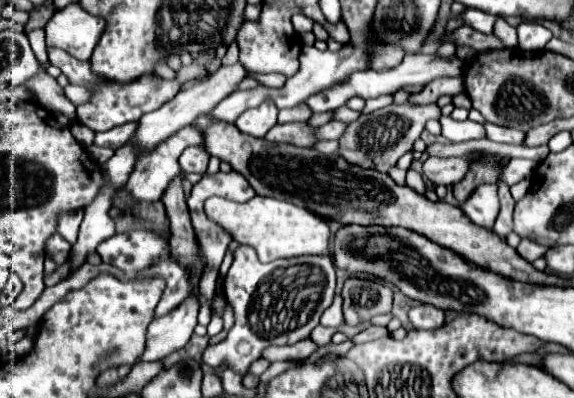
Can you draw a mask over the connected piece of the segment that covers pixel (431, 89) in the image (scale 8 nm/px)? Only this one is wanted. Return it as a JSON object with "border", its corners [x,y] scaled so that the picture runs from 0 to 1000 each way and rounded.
{"border":[[[807,191],[761,196],[761,201],[747,206],[737,231],[720,236],[713,251],[723,256],[723,261],[747,261],[747,256],[761,256],[761,246],[772,241],[772,236],[793,241],[793,236],[800,236],[800,231],[807,231]]]}

